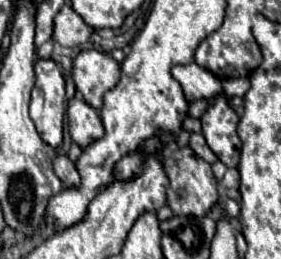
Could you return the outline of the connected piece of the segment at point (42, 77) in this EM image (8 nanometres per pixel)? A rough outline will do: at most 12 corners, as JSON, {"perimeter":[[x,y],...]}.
{"perimeter":[[35,62],[31,120],[53,148],[63,140],[65,80]]}

